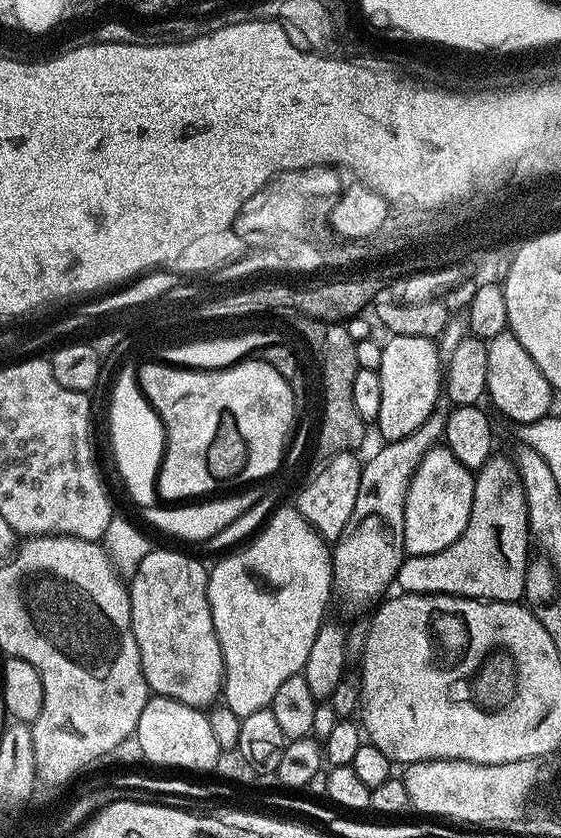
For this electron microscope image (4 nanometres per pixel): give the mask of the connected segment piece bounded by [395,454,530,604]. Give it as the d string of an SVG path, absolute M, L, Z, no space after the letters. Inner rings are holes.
M493 454L475 473L475 478L474 502L470 506L470 522L466 522L466 530L462 530L460 537L450 542L446 550L438 550L438 554L405 555L395 582L395 587L401 593L441 592L444 596L468 596L472 600L497 600L507 604L515 604L525 599L524 583L530 567L530 533L524 479L520 477L517 461L508 456Z

